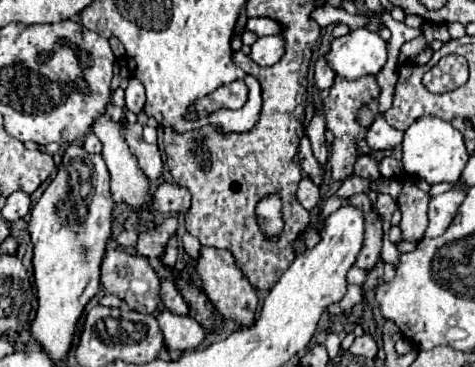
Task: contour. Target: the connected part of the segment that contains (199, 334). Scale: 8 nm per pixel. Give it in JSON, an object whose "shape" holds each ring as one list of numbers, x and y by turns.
{"shape":[[159,309,157,321,165,333,167,349,179,349,179,351,195,349,205,339,201,325,187,315,177,315,169,309]]}

